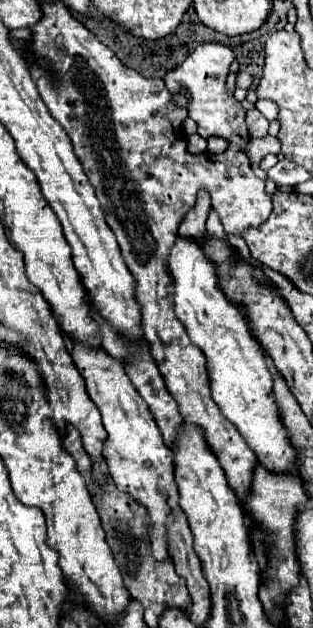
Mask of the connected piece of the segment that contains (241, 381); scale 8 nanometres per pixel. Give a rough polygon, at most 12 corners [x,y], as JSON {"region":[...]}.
{"region":[[193,237],[169,249],[175,315],[211,395],[269,471],[297,471],[261,345]]}

